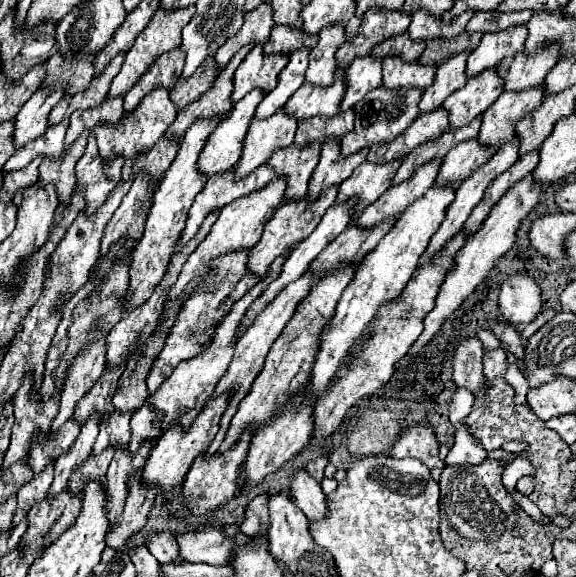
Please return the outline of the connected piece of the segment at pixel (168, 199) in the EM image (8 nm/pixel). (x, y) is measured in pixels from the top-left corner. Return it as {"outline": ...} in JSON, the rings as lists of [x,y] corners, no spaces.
{"outline":[[[221,117],[201,119],[199,123],[193,123],[193,127],[189,127],[189,131],[181,139],[181,147],[177,151],[177,157],[173,159],[171,167],[165,171],[163,179],[157,185],[157,191],[153,195],[153,205],[151,205],[149,215],[147,215],[143,237],[136,243],[135,249],[131,251],[131,269],[129,269],[131,299],[127,303],[127,309],[133,309],[133,307],[145,303],[167,271],[169,259],[173,255],[173,243],[177,243],[177,235],[181,235],[181,231],[185,229],[187,211],[189,211],[195,195],[205,187],[205,181],[207,181],[207,175],[197,169],[199,153],[205,145],[207,137],[219,125],[219,121],[221,121]]]}

